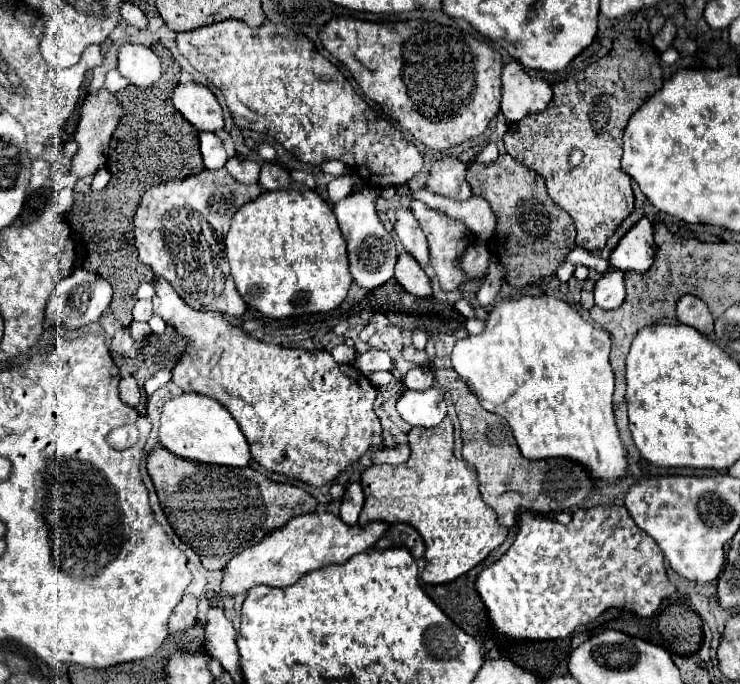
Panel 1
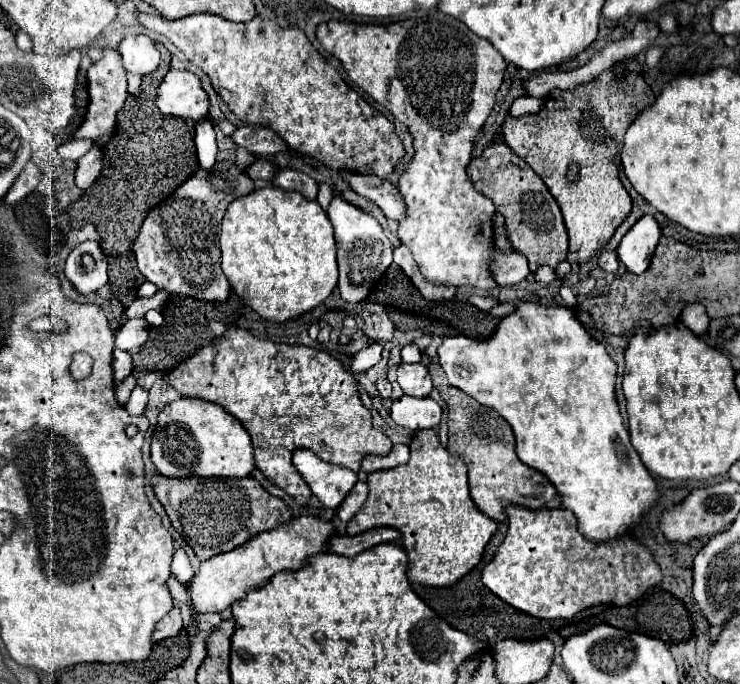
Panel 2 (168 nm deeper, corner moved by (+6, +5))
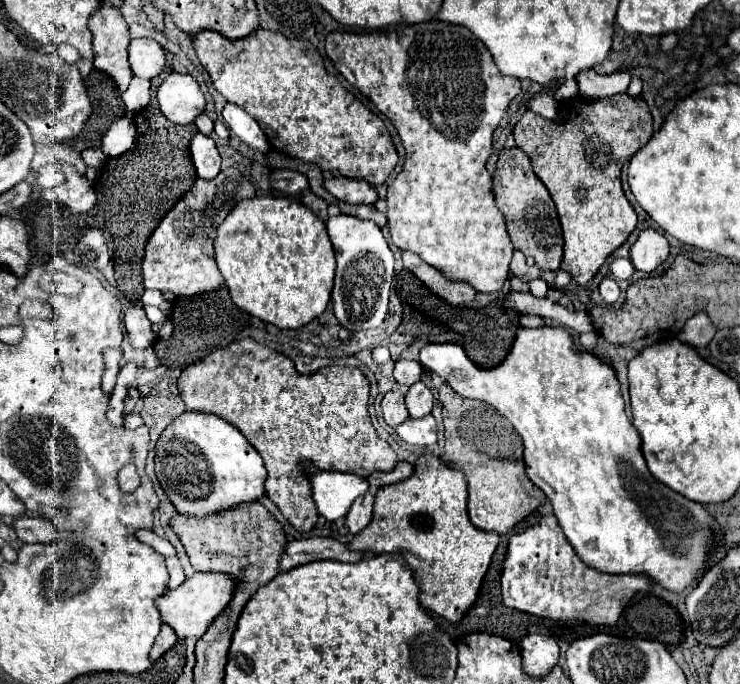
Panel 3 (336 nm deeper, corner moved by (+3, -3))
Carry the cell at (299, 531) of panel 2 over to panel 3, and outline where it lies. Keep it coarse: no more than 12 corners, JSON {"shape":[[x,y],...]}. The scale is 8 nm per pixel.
{"shape":[[195,573],[157,597],[179,639],[199,639],[233,597],[233,579]]}

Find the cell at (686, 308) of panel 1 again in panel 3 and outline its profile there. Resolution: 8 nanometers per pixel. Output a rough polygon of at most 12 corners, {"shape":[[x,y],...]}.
{"shape":[[705,313],[685,321],[677,337],[691,347],[707,347],[717,329]]}

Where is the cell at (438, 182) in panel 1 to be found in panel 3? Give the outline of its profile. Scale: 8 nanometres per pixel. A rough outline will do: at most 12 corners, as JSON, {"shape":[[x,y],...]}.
{"shape":[[467,27],[329,33],[405,165],[393,245],[501,291],[485,163],[521,91]]}

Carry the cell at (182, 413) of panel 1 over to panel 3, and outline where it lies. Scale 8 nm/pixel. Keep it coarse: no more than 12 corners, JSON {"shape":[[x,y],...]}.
{"shape":[[185,411],[155,475],[181,515],[265,495],[261,455],[231,423]]}

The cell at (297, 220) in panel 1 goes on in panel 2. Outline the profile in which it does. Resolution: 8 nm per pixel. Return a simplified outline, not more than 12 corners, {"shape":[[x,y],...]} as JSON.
{"shape":[[264,187],[230,203],[222,271],[268,321],[338,285],[326,211]]}

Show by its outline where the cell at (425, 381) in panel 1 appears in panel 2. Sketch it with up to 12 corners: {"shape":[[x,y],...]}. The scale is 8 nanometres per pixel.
{"shape":[[400,363],[398,385],[426,397],[432,379],[422,363]]}

